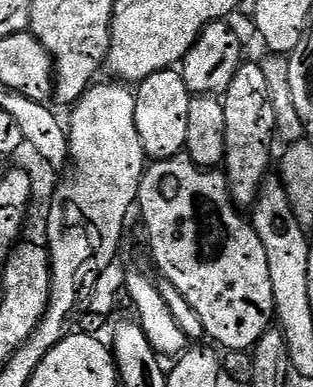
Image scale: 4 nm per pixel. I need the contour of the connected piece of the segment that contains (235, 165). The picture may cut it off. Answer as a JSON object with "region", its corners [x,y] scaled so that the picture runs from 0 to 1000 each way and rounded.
{"region":[[[776,160],[754,199],[741,199],[741,220],[716,238],[709,269],[722,323],[716,450],[735,481],[735,509],[764,537],[799,540],[821,525],[824,499],[856,460],[863,388],[882,372],[882,282],[834,160]]]}

